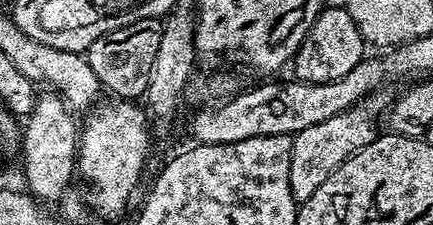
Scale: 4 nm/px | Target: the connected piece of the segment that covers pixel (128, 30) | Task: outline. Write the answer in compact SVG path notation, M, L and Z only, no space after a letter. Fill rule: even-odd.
M145 18L123 29L113 30L90 45L85 56L104 90L110 90L116 98L125 101L142 98L148 92L163 27L161 19Z

